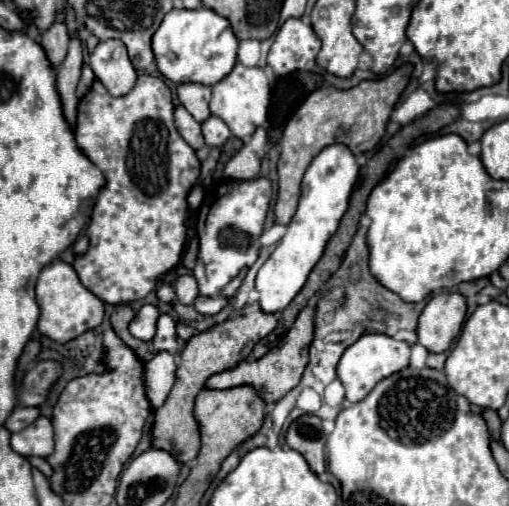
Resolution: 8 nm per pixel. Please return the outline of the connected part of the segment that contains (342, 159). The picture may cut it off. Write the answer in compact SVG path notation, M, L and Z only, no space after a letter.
M342 143L328 145L314 157L302 181L298 211L292 217L286 235L282 237L274 253L266 259L266 263L258 271L256 289L260 291L262 311L276 313L284 309L304 287L308 273L322 257L326 243L336 233L340 219L348 209L348 201L350 201L354 183L358 179L358 173L360 173L360 165L348 145L342 145Z

